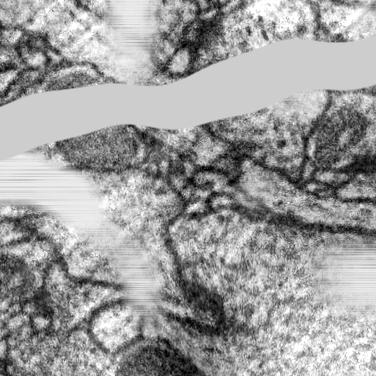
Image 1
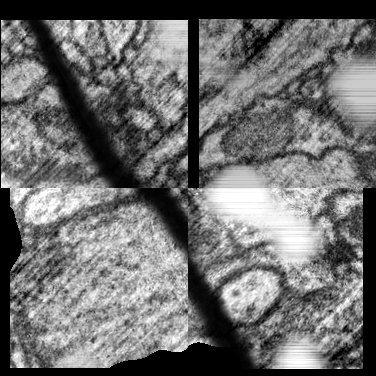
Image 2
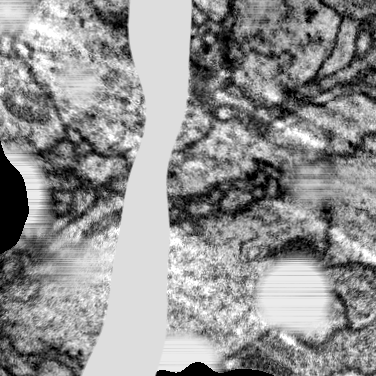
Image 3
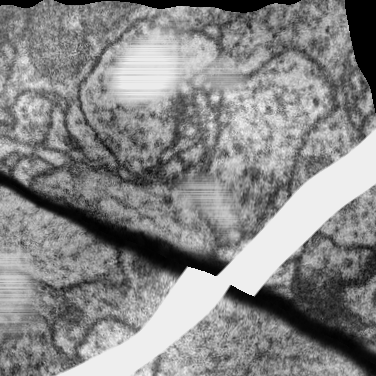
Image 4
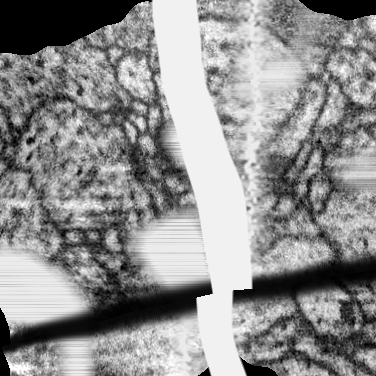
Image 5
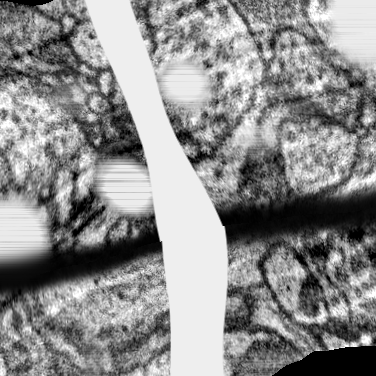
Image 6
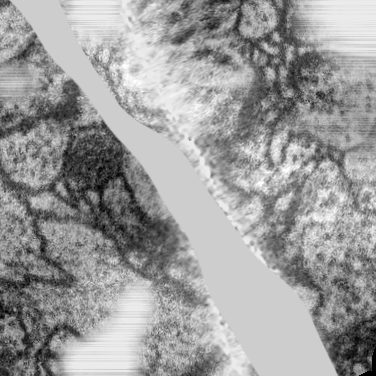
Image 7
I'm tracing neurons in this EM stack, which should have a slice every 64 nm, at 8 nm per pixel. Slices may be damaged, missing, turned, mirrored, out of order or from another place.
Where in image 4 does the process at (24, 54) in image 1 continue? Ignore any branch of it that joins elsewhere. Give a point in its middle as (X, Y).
(31, 166)

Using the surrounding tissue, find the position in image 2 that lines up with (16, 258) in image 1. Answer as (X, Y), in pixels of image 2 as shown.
(352, 208)

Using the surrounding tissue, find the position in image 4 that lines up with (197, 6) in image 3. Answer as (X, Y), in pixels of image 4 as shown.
(210, 64)

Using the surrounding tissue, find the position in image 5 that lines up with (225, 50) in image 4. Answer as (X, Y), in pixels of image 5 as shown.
(110, 77)

